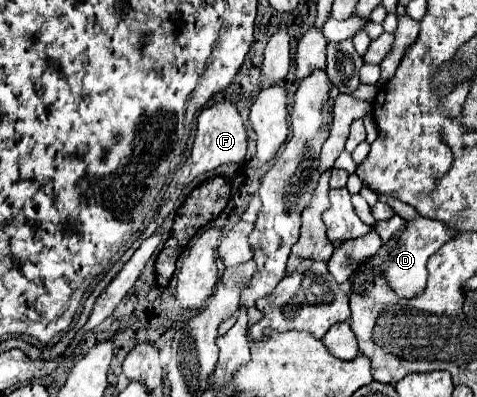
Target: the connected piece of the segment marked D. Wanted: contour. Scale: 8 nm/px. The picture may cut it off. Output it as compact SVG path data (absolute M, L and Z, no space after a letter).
M418 216L416 220L408 220L408 230L404 234L392 236L392 240L388 240L382 246L382 250L366 262L366 268L384 272L386 280L388 280L388 286L394 288L396 294L400 294L400 296L416 296L426 286L426 276L428 276L426 262L428 262L428 258L438 248L442 248L446 242L450 242L452 238L456 238L456 234L458 232L454 228L446 226L444 222Z

